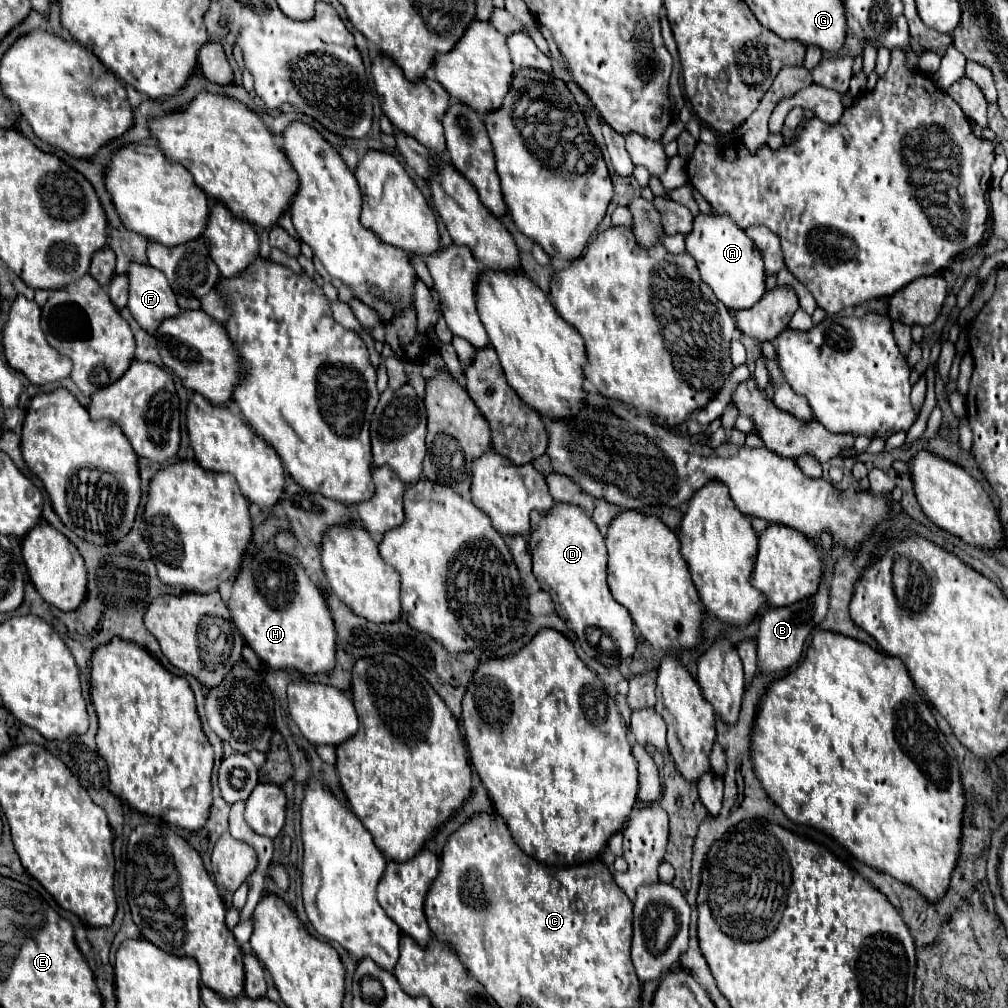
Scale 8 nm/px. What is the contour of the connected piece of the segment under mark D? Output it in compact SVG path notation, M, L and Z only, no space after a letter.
M554 503L554 507L546 513L532 513L530 515L530 535L528 535L528 547L532 553L534 563L534 575L544 591L552 595L552 601L556 605L556 611L562 619L566 619L572 629L578 635L578 641L586 655L598 659L604 665L618 665L622 659L632 657L636 651L636 635L634 635L634 623L630 619L630 613L616 603L612 597L608 583L606 583L606 545L604 537L598 531L596 523L588 513L574 505L574 503Z

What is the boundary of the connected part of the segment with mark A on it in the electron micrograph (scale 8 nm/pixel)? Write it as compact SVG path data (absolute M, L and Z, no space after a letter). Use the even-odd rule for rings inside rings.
M698 213L694 217L694 229L686 235L686 251L696 259L704 283L714 295L730 309L750 309L764 295L764 263L758 247L748 239L742 227L736 227L728 215Z

